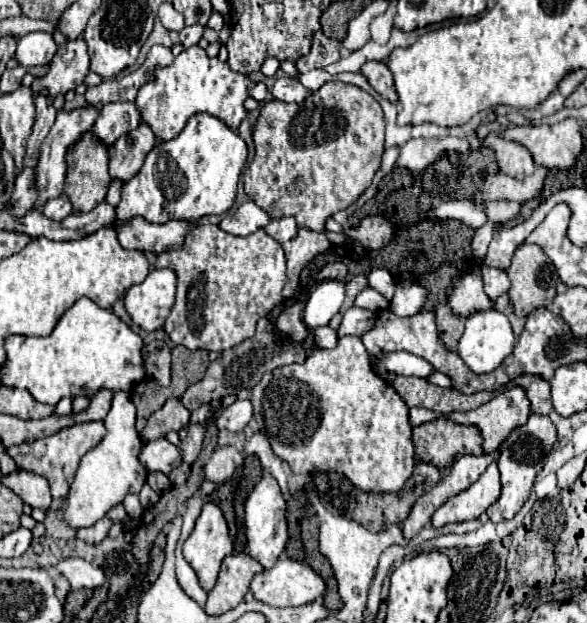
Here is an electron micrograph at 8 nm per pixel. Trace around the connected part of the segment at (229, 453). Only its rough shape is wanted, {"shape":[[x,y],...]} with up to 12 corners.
{"shape":[[232,446],[214,450],[204,478],[222,484],[242,464]]}

